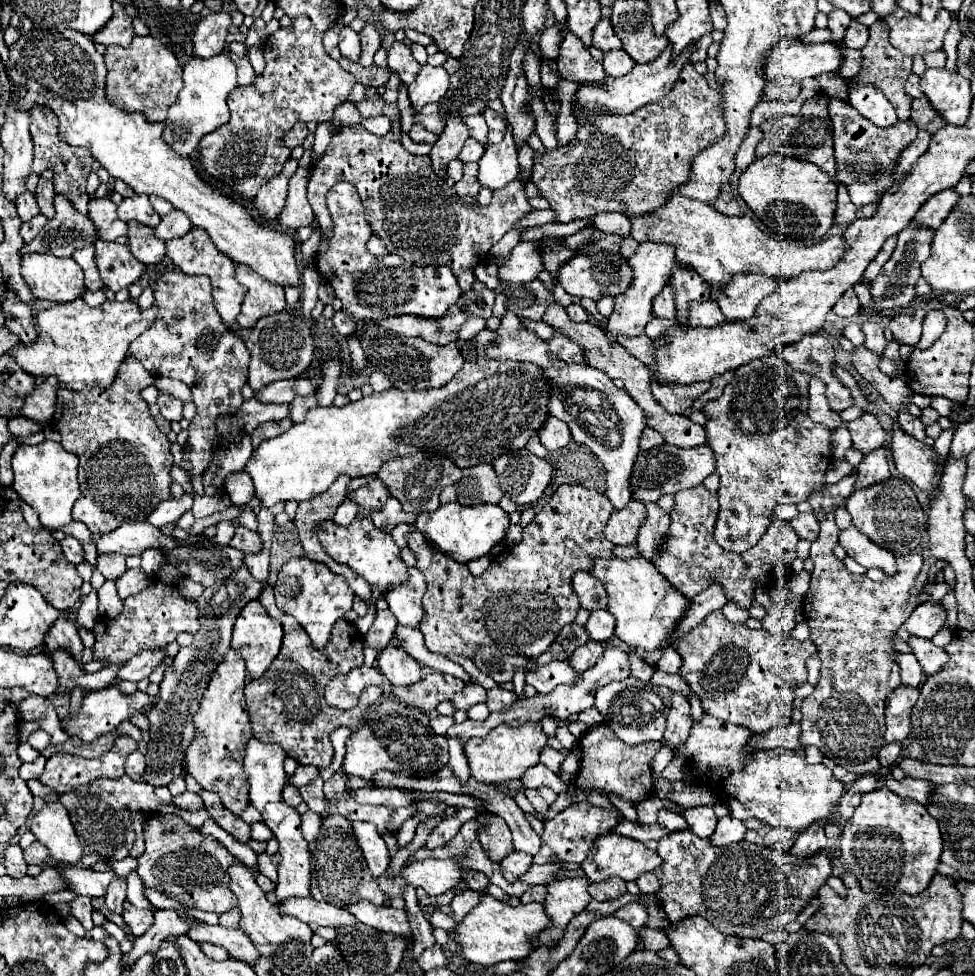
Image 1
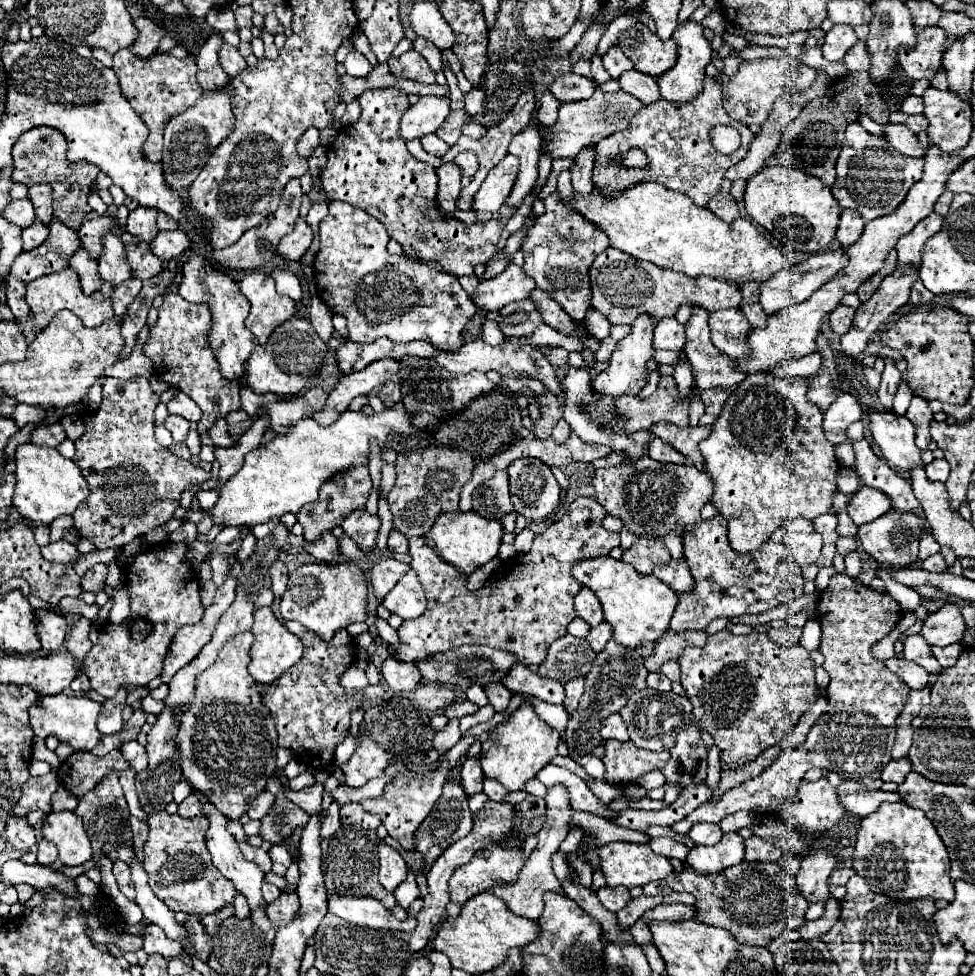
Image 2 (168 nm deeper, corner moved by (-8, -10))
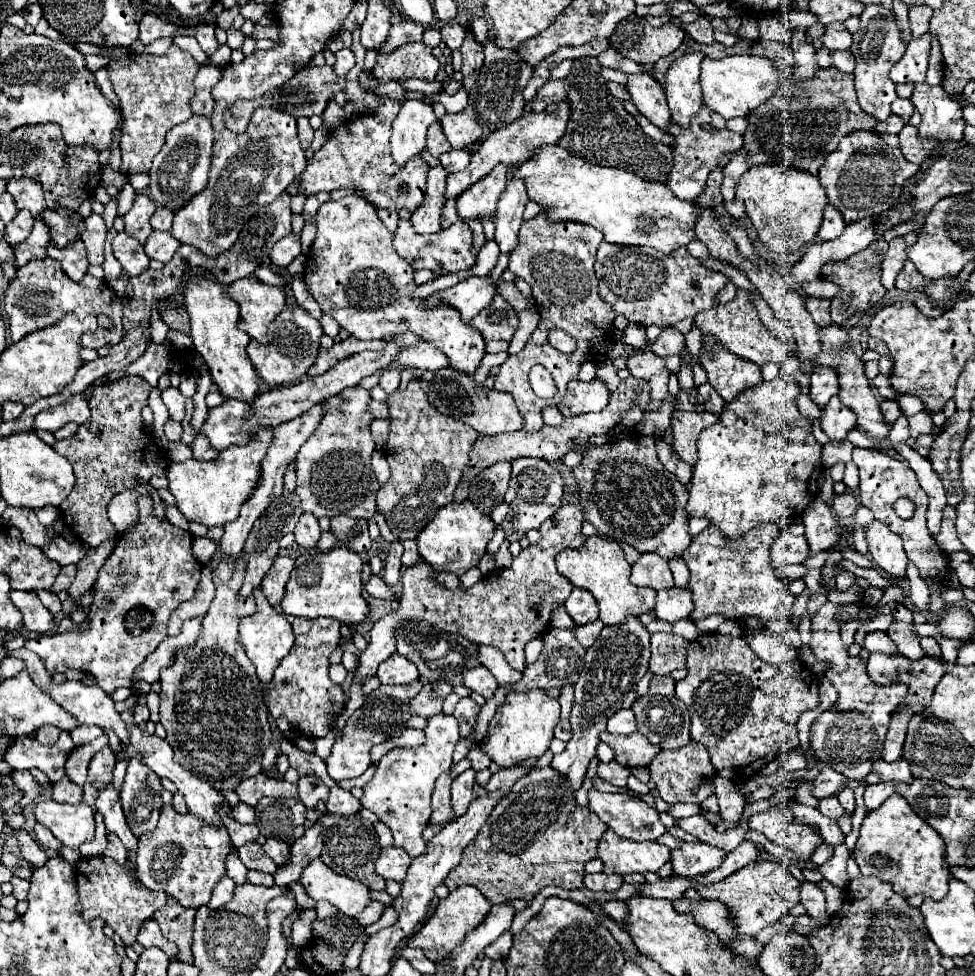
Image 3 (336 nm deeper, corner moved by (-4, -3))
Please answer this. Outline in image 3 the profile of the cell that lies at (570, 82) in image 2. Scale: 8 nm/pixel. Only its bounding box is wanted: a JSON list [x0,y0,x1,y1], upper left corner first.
[530,79,568,111]

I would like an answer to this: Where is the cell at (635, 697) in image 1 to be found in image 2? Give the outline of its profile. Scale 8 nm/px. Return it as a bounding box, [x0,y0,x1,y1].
[620,692,692,750]

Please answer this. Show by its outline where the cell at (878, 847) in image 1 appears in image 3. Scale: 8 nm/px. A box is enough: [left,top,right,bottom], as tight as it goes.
[854,795,950,899]

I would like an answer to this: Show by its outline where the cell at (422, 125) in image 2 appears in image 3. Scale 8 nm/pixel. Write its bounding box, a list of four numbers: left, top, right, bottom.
[392,101,436,165]

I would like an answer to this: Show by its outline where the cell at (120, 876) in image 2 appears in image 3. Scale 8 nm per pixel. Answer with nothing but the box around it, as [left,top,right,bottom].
[104,833,126,863]

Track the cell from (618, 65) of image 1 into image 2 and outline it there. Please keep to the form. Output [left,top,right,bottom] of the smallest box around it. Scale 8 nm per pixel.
[618,68,660,104]

